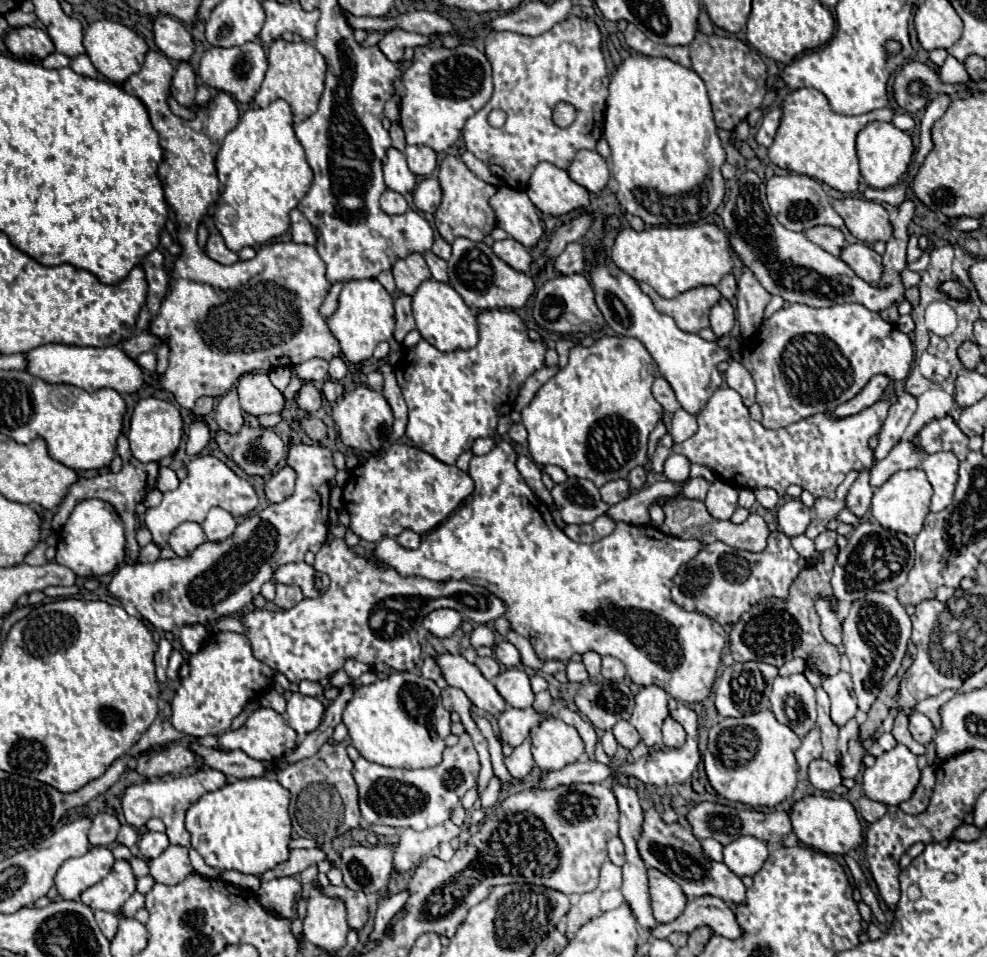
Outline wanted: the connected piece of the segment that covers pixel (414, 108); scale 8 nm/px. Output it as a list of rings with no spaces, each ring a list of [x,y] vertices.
[[[459,44],[455,48],[415,48],[415,58],[403,74],[403,84],[407,94],[401,100],[401,126],[407,144],[423,144],[435,152],[445,152],[453,146],[465,120],[481,110],[493,94],[491,64],[473,44]]]

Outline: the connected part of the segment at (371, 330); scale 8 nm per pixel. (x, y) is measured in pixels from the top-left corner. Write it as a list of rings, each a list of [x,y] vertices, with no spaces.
[[[351,280],[343,284],[343,292],[339,296],[337,312],[327,320],[329,330],[341,344],[343,356],[353,362],[365,362],[373,356],[373,350],[379,342],[391,340],[395,330],[395,314],[393,314],[393,298],[383,288],[379,280]]]

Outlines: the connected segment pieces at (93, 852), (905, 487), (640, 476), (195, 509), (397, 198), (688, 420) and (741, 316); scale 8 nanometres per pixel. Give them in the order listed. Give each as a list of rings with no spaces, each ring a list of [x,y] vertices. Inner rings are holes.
[[[91,846],[87,854],[65,860],[55,876],[59,896],[65,900],[77,900],[79,894],[97,884],[113,864],[115,858],[107,846]]]
[[[921,468],[895,472],[881,488],[875,488],[873,502],[871,502],[871,514],[887,530],[903,532],[907,536],[917,536],[923,528],[925,516],[929,514],[931,496],[933,496],[933,488]]]
[[[635,468],[633,472],[629,472],[629,488],[633,492],[641,490],[643,484],[645,484],[645,470],[643,468]]]
[[[197,454],[191,458],[191,462],[185,466],[187,476],[179,482],[179,488],[171,490],[171,492],[163,492],[163,502],[155,508],[149,508],[145,514],[145,524],[149,528],[149,532],[153,534],[153,542],[157,546],[165,546],[169,534],[173,532],[173,528],[177,528],[177,524],[181,522],[197,522],[201,524],[209,512],[209,508],[219,506],[227,512],[231,512],[233,516],[247,516],[249,512],[253,512],[257,508],[257,494],[253,490],[253,486],[239,478],[225,462],[221,462],[219,458],[211,456],[211,454]]]
[[[385,190],[383,194],[381,194],[381,210],[385,212],[385,214],[403,214],[403,212],[407,212],[407,200],[401,196],[401,194],[397,194],[397,192],[393,192],[393,190]]]
[[[679,408],[673,414],[673,422],[671,422],[671,436],[675,442],[687,440],[689,436],[693,436],[693,432],[697,432],[697,420],[693,414],[689,414],[687,410]]]
[[[745,268],[745,272],[737,280],[737,320],[739,320],[739,336],[743,340],[751,338],[753,332],[757,332],[763,320],[763,310],[771,302],[771,298],[773,296]]]

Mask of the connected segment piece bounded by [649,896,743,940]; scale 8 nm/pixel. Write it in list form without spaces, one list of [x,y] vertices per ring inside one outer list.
[[[717,896],[691,898],[691,904],[687,904],[685,912],[677,920],[673,920],[671,924],[659,924],[649,934],[655,938],[667,938],[673,930],[693,932],[693,928],[701,924],[707,924],[715,934],[721,934],[729,940],[743,936],[743,930],[735,920],[735,912]]]

